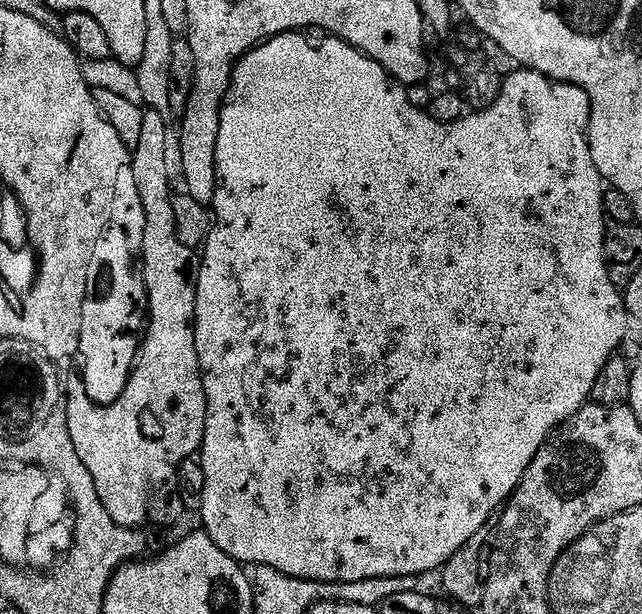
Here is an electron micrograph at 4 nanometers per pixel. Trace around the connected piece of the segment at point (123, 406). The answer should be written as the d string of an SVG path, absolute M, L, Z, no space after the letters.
M148 110L142 118L142 135L136 149L131 151L134 182L138 186L138 198L142 198L142 210L146 218L144 227L144 241L140 247L142 253L142 275L146 293L146 331L140 341L140 350L136 354L136 363L132 366L132 375L128 377L126 390L112 404L96 404L86 394L83 379L67 381L66 384L66 411L68 413L68 429L70 442L74 442L74 450L78 450L78 458L82 458L82 466L90 470L90 478L94 478L94 486L98 490L98 498L102 498L102 506L106 506L106 514L118 522L118 526L126 526L137 530L147 529L147 524L172 524L184 512L185 497L180 486L180 465L185 460L195 457L204 444L204 431L206 430L206 394L204 393L204 375L200 373L198 350L196 349L196 273L198 271L198 256L193 249L182 243L174 226L174 206L172 197L174 189L168 181L168 123L162 114Z

